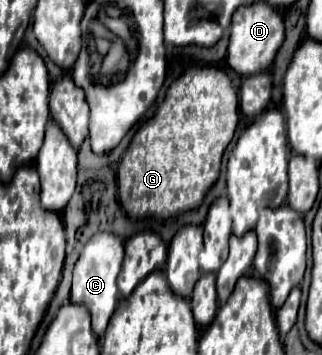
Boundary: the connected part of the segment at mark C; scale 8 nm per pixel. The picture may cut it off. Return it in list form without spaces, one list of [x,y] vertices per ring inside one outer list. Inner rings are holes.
[[[99,233],[93,235],[83,247],[75,271],[73,271],[73,289],[71,289],[71,301],[83,303],[91,313],[91,329],[97,337],[103,335],[107,329],[107,323],[119,303],[119,289],[117,289],[117,275],[121,271],[123,263],[123,239],[119,239],[113,233]]]

